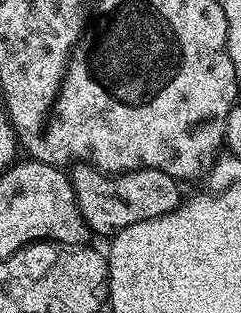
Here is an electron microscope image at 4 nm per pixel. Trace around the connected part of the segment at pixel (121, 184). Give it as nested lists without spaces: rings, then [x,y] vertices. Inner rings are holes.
[[[77,164],[72,167],[71,181],[79,212],[83,212],[94,235],[115,235],[139,220],[169,214],[183,201],[182,183],[158,170],[130,170],[127,174],[111,175],[88,164]]]

